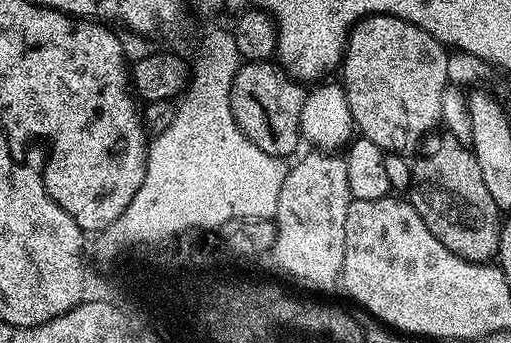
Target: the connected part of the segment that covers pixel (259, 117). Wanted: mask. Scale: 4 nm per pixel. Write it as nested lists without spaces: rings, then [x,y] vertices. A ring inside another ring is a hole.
[[[269,61],[244,62],[240,64],[238,73],[234,76],[230,107],[234,121],[254,146],[260,147],[267,155],[285,159],[301,143],[300,117],[306,94],[304,86],[287,76],[280,66]]]

